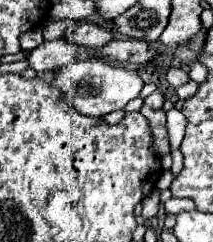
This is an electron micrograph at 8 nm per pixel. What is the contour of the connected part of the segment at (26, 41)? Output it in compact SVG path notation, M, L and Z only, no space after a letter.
M30 30L30 32L26 32L26 34L20 36L22 50L34 50L40 42L44 42L42 40L42 30Z

